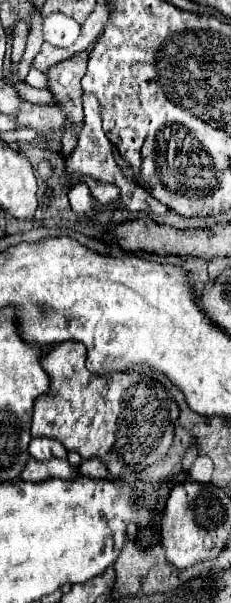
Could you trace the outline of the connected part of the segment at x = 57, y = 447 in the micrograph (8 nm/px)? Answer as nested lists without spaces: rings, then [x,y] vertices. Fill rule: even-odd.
[[[32,439],[28,451],[38,461],[46,461],[46,459],[52,459],[52,457],[66,459],[66,453],[68,453],[64,449],[64,445],[56,439]]]

